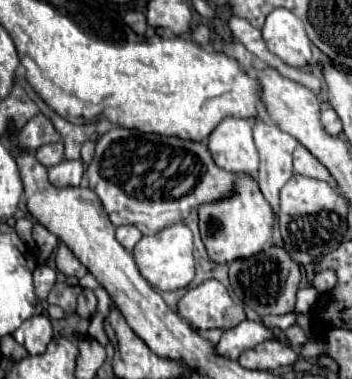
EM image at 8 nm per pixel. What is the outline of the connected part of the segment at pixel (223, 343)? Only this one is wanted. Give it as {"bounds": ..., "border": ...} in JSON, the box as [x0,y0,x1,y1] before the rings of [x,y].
{"bounds":[215,321,273,359],"border":[[[241,321],[237,327],[223,331],[219,343],[215,345],[215,351],[227,359],[237,359],[243,351],[253,349],[265,339],[271,339],[273,333],[255,321]]]}

